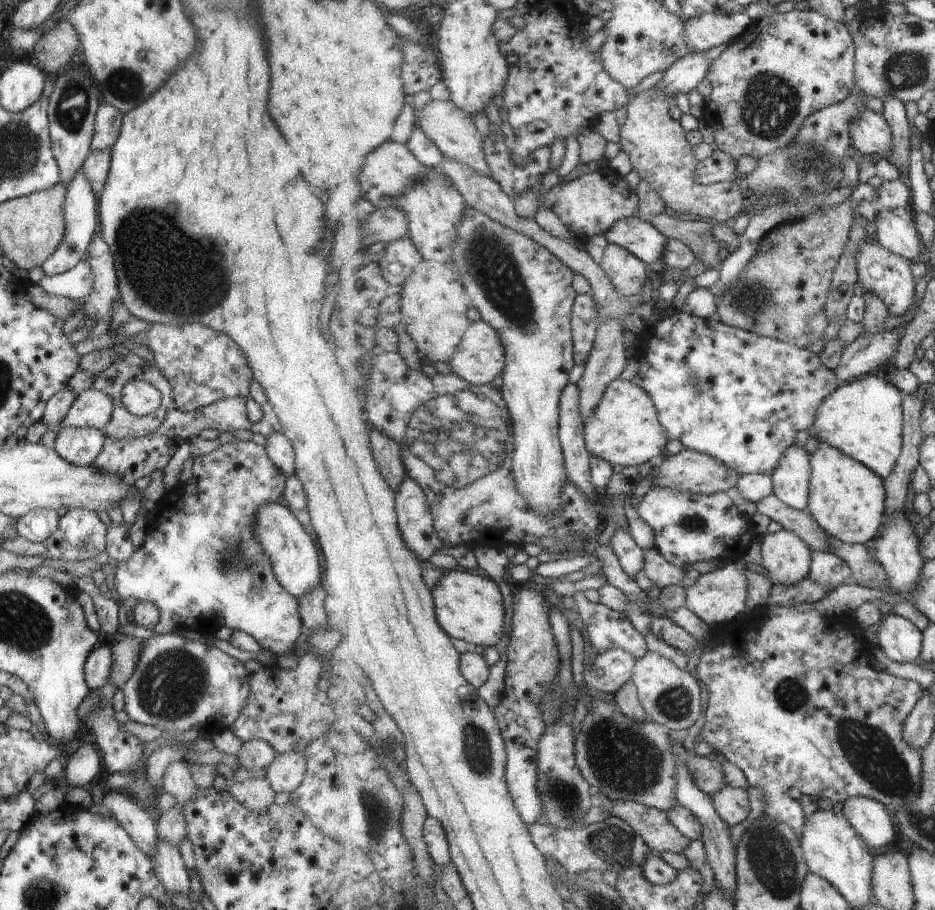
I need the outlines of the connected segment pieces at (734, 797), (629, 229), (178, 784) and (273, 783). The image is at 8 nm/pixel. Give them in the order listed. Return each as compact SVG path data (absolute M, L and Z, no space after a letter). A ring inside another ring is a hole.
M729 785L712 798L717 812L730 827L749 821L751 804L749 804L749 796L746 791Z
M637 217L619 220L604 236L608 244L629 250L652 269L664 269L663 256L669 238L650 222Z
M183 759L171 762L165 768L161 790L174 798L174 805L182 810L187 800L193 798L197 788L191 780L189 764Z
M297 752L275 754L275 758L266 767L266 782L275 793L287 792L297 788L305 773L305 756Z

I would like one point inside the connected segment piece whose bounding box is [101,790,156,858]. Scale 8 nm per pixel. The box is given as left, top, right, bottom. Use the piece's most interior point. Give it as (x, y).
(128, 814)

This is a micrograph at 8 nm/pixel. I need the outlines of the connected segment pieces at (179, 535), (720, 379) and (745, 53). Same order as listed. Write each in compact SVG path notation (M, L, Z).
M233 439L227 444L220 445L212 452L205 455L200 455L193 459L193 468L191 470L191 478L189 482L177 483L172 490L165 492L164 496L156 503L156 518L153 530L146 532L141 546L127 556L127 560L117 563L115 571L109 577L110 586L114 598L121 602L128 598L133 598L137 602L147 602L153 604L159 610L159 617L157 625L152 629L153 634L173 633L175 629L193 630L194 632L201 632L201 634L213 636L220 627L228 627L232 630L239 630L249 634L259 645L262 652L272 657L280 657L293 653L294 642L300 635L302 629L301 620L298 614L298 601L285 592L275 579L271 571L271 564L267 559L267 554L263 554L255 534L253 534L253 518L257 508L267 506L267 504L276 503L277 498L282 494L286 477L283 472L279 472L279 468L271 462L269 456L263 446L257 446L252 441L243 441Z
M672 309L667 314L663 312L657 319L655 317L653 324L650 324L649 328L645 328L641 334L653 334L653 338L643 338L643 344L645 344L647 351L635 354L635 357L640 362L638 377L643 381L643 389L650 395L658 410L659 422L665 428L667 442L677 440L687 449L709 454L713 458L719 458L723 464L731 466L731 470L737 470L740 476L752 473L772 476L775 470L779 468L779 460L785 456L785 453L791 446L795 446L797 432L803 430L810 432L812 430L821 402L827 396L831 396L833 390L837 390L839 385L836 374L823 366L819 360L819 354L816 355L805 348L799 348L799 346L778 341L777 339L761 337L752 331L727 325L720 321L719 318L695 318L695 316L685 313L683 310L675 311Z
M812 9L807 12L793 10L785 14L774 13L770 16L762 16L759 19L755 19L751 26L747 28L747 32L745 32L743 36L739 36L735 42L731 43L725 51L714 60L706 77L706 79L711 82L712 92L710 97L707 98L709 104L707 104L703 122L711 124L711 127L714 129L716 148L725 150L727 154L731 154L731 156L735 158L735 162L739 163L743 156L750 156L756 160L757 158L767 156L767 154L773 152L773 150L783 150L783 148L791 146L791 144L795 142L795 138L799 136L799 132L801 132L803 122L805 122L809 116L829 106L843 103L849 98L849 92L856 88L855 56L856 45L848 24L831 20L831 18L825 18L823 14L819 14L819 12L813 11Z

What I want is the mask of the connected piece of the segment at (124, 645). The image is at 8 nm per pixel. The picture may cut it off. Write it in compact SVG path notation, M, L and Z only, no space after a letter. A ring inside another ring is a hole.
M131 636L119 640L110 649L111 652L111 674L109 674L109 684L119 686L129 678L135 669L135 664L139 660L139 652L143 648L143 641Z

